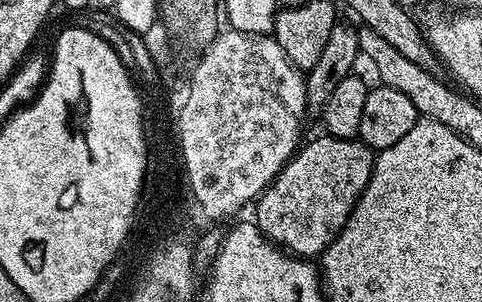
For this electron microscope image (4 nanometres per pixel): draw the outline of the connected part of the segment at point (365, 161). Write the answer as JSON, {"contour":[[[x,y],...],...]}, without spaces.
{"contour":[[[322,133],[320,137],[311,139],[306,146],[304,143],[255,202],[255,207],[257,206],[255,221],[262,234],[282,250],[310,260],[323,253],[335,240],[339,231],[345,227],[359,196],[371,180],[375,157],[374,151],[357,138],[332,138],[326,133]]]}

